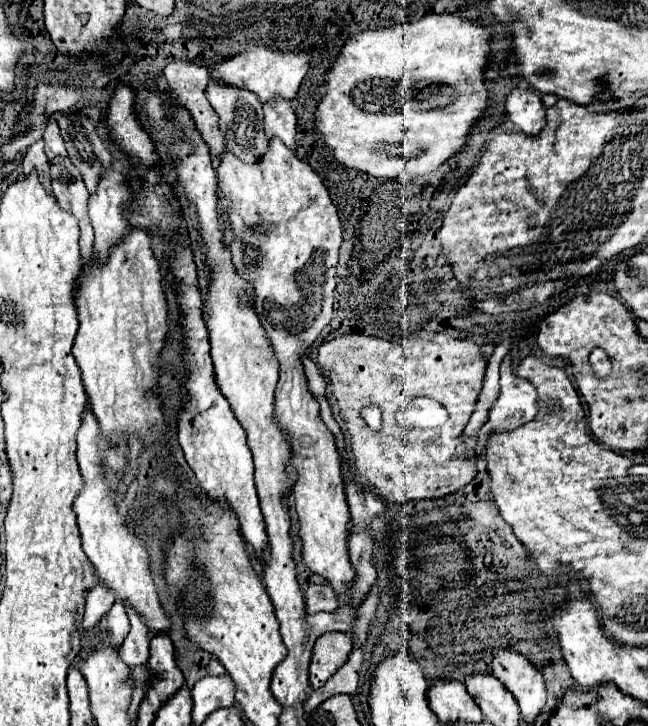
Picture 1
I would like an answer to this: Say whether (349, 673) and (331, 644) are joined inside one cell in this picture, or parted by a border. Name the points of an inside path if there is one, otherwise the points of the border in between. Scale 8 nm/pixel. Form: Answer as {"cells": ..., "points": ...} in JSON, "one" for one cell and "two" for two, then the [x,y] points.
{"cells":"two","points":[[311,690],[323,687],[347,663],[349,655],[354,650]]}

